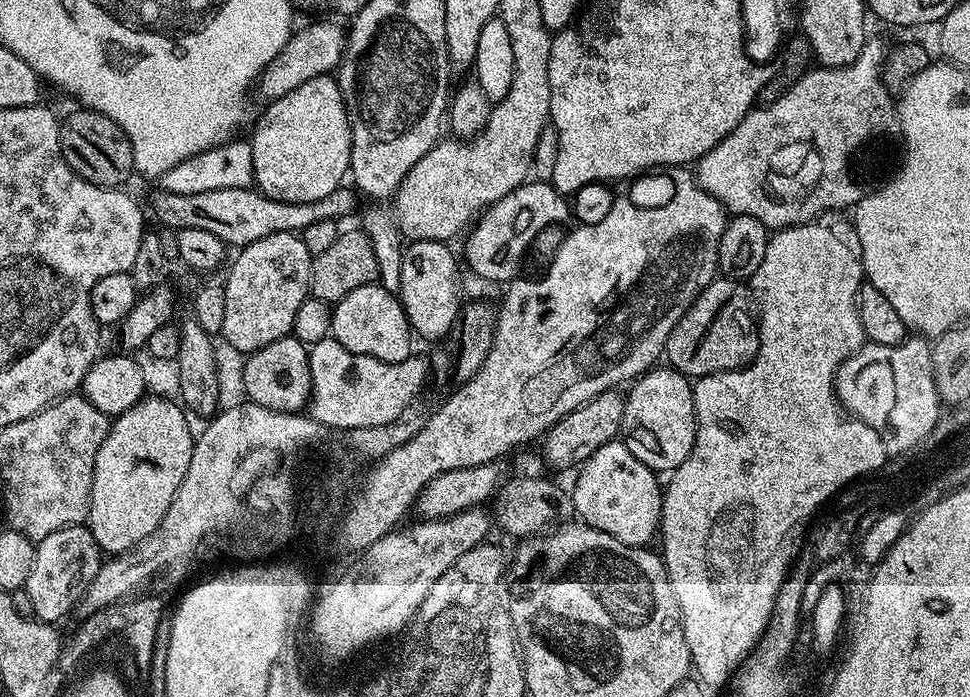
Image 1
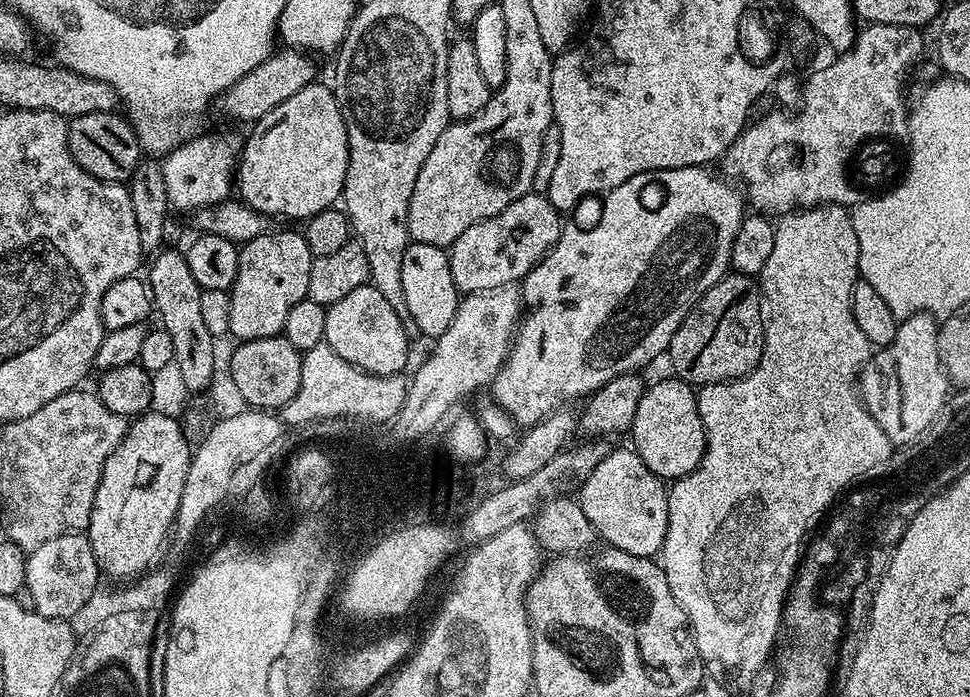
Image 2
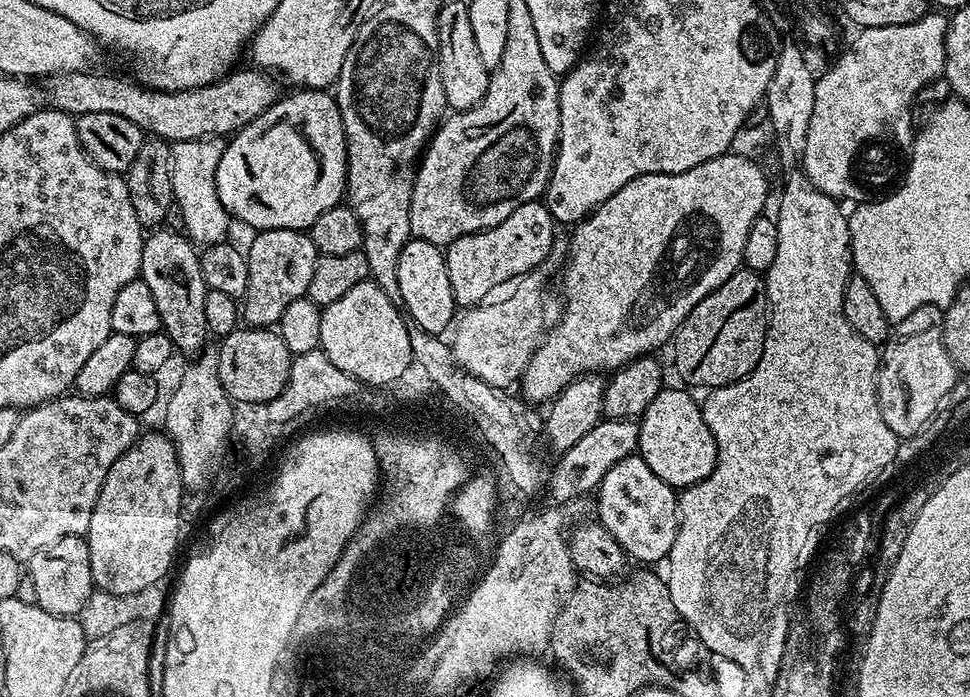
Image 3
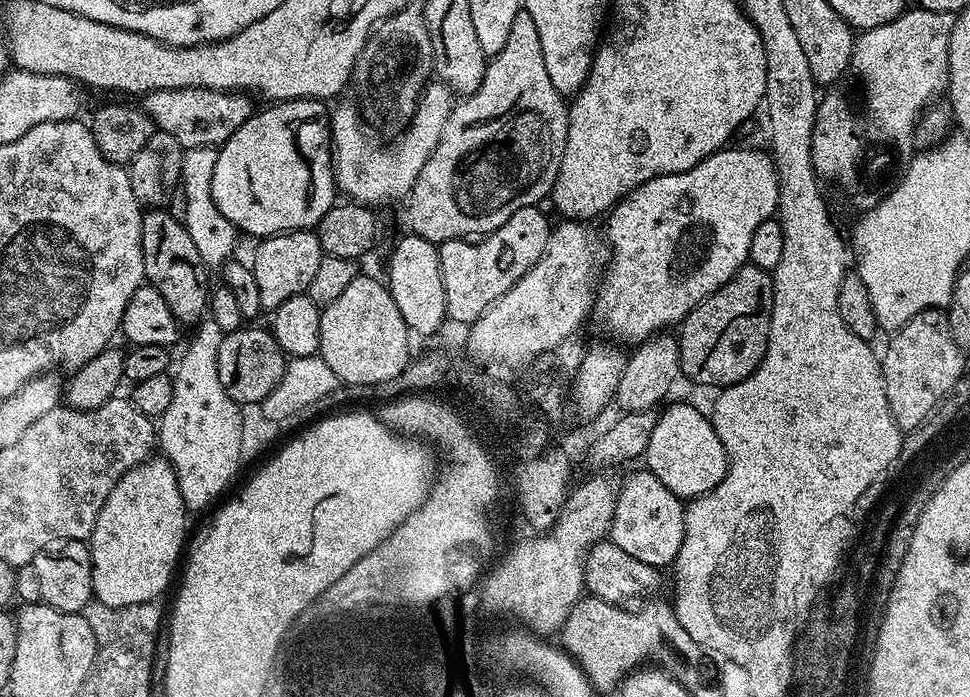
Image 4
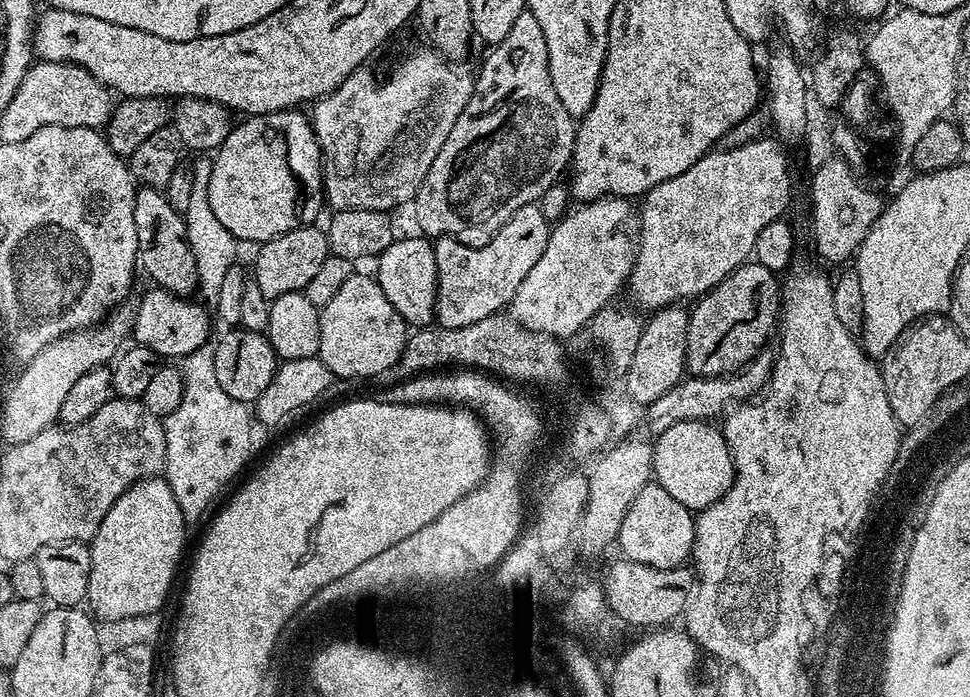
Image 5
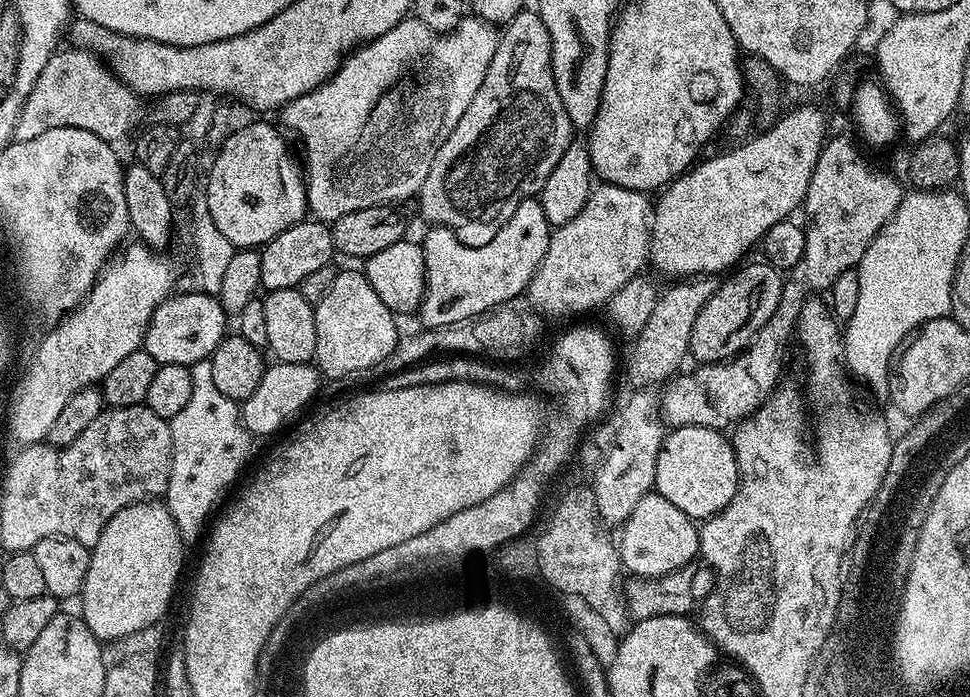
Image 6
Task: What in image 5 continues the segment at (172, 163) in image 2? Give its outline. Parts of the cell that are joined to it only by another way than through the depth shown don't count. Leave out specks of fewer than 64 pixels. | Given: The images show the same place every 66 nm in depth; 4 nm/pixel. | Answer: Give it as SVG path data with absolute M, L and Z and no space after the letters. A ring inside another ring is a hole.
M200 158L194 162L193 182L189 207L182 215L187 230L187 242L194 253L195 265L198 268L197 295L205 307L214 310L217 306L219 291L222 290L223 279L232 267L237 263L239 241L230 234L230 230L223 226L222 222L214 215L209 204L209 182L212 173L212 163L209 159Z

